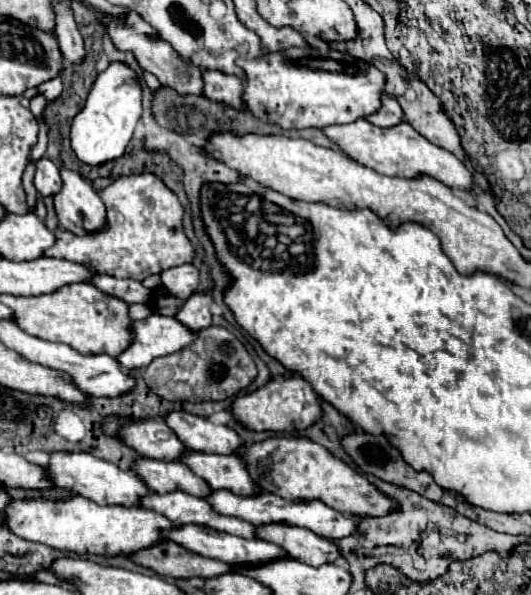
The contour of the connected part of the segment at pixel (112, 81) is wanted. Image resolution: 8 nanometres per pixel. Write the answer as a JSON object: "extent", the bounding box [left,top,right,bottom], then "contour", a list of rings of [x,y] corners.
{"extent":[71,63,141,167],"contour":[[[111,63],[103,73],[99,73],[93,89],[87,95],[85,107],[75,115],[71,123],[71,149],[77,159],[85,165],[99,167],[115,161],[125,153],[127,143],[133,137],[135,125],[141,117],[141,87],[135,73],[125,63]]]}

